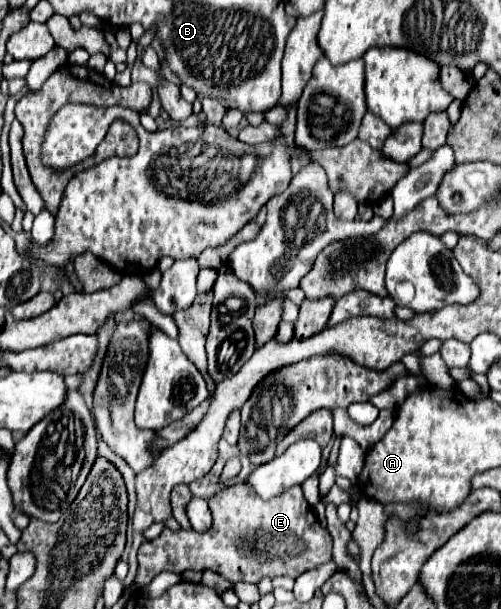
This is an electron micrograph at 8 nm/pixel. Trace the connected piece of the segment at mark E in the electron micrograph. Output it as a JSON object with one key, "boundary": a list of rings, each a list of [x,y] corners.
{"boundary":[[[238,483],[210,497],[208,505],[214,517],[210,531],[196,533],[182,529],[174,533],[164,529],[158,539],[142,543],[138,551],[138,587],[150,583],[160,571],[182,573],[186,569],[212,569],[230,583],[256,583],[262,577],[274,575],[288,575],[294,579],[298,573],[332,561],[332,537],[316,519],[300,485],[290,487],[270,501],[262,501],[246,483]]]}

